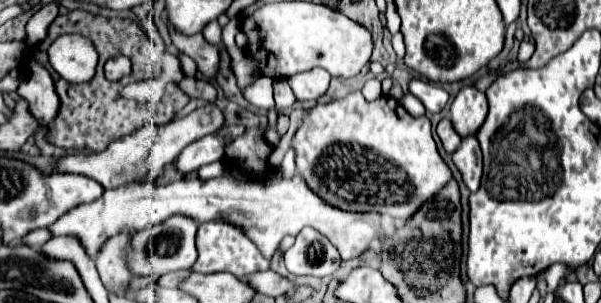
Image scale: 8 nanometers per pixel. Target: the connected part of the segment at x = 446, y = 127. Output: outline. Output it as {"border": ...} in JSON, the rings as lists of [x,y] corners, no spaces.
{"border":[[[443,118],[443,120],[437,124],[437,134],[439,134],[441,142],[443,142],[443,148],[445,148],[449,154],[453,154],[453,152],[459,148],[461,136],[455,132],[455,128],[453,128],[453,124],[451,124],[449,118]]]}

